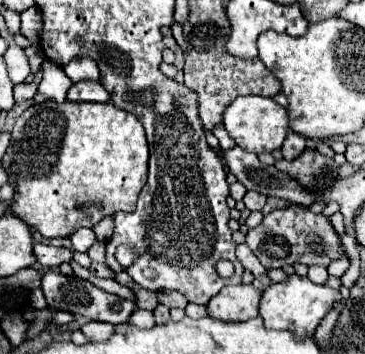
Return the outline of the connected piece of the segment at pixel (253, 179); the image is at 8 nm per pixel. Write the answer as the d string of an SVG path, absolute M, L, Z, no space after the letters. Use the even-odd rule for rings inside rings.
M233 147L223 153L223 159L237 181L241 181L249 191L289 199L291 203L305 207L315 201L315 195L307 195L307 191L303 191L303 187L299 187L299 183L295 183L289 175L283 175L275 167L261 165L255 153Z

